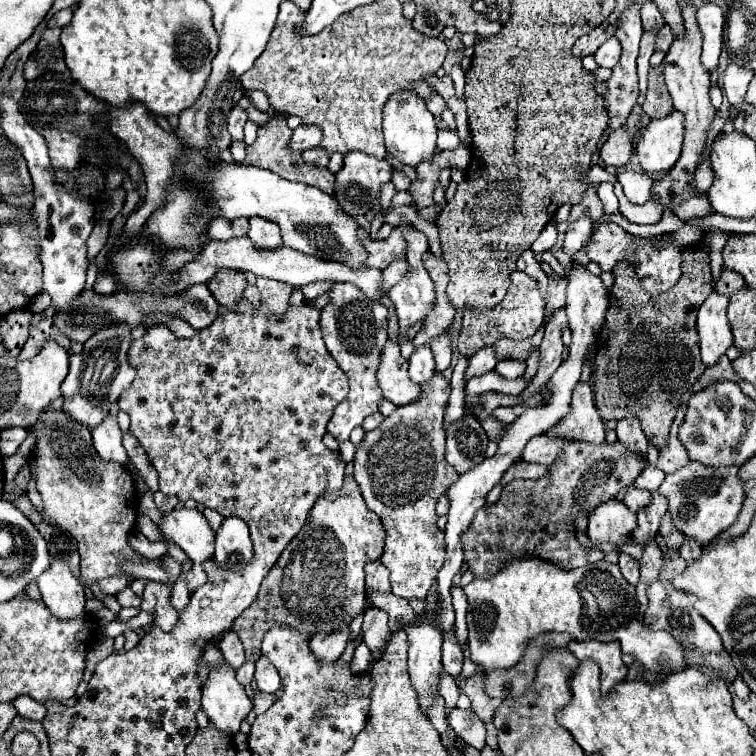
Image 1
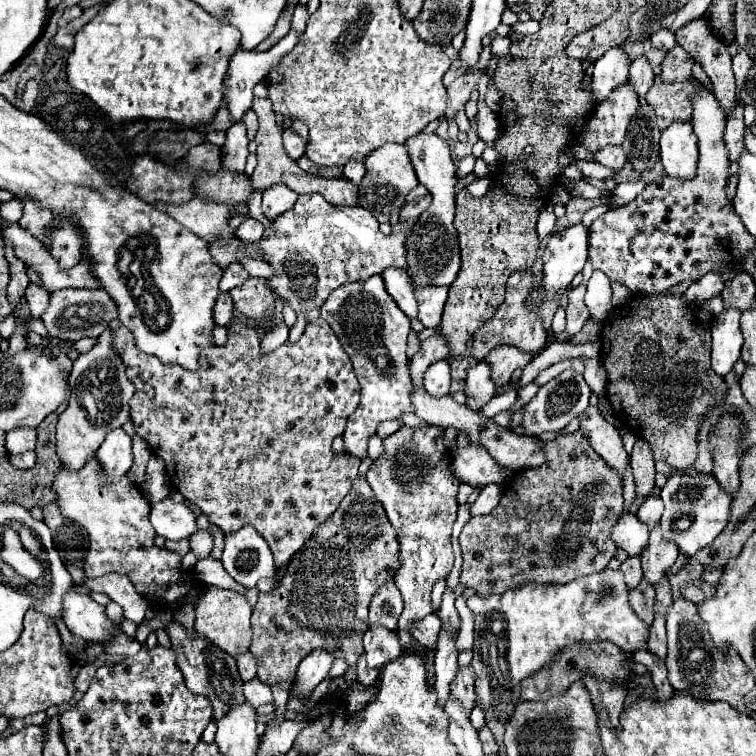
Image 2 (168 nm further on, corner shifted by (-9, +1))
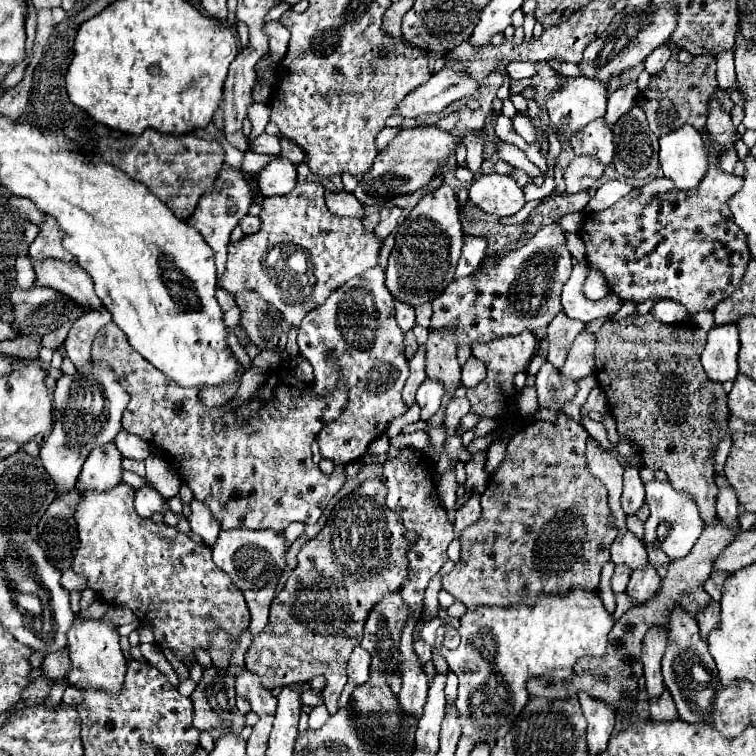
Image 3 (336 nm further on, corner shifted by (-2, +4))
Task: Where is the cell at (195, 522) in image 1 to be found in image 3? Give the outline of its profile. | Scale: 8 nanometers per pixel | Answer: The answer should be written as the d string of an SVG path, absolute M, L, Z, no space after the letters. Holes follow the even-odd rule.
M141 486L135 490L135 508L143 518L151 518L155 512L165 512L165 500L151 486Z

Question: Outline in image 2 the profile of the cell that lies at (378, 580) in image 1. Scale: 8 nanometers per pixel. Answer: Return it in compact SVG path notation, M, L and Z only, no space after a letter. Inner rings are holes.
M394 581L384 583L370 603L370 627L384 625L388 629L396 629L400 613L402 613L402 597L398 587L394 585Z

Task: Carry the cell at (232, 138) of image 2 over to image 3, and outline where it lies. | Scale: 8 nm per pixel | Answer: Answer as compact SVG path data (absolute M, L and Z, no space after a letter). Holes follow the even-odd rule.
M223 166L217 180L215 180L215 188L207 194L201 196L197 210L193 212L193 216L187 220L193 228L197 228L201 232L201 236L205 238L205 242L213 248L215 252L215 264L217 264L218 278L225 274L225 258L227 258L227 244L229 244L229 234L231 230L237 226L237 222L249 214L249 208L253 204L253 188L249 184L249 180L245 180L243 172L231 168L231 166Z

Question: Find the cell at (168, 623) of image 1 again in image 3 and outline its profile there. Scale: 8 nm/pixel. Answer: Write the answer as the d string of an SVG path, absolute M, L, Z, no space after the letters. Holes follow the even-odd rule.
M211 666L209 670L203 672L203 678L195 688L195 692L191 694L191 700L195 708L195 720L193 720L195 728L209 732L213 740L219 740L219 736L223 734L239 736L239 732L243 730L245 716L235 708L235 680L231 674L225 674L215 666Z

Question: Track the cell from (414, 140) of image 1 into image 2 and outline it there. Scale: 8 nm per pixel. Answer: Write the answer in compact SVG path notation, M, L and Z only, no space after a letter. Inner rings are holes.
M418 133L406 141L408 153L414 163L418 181L432 193L430 207L412 225L410 237L406 241L408 267L414 285L450 285L460 269L460 249L458 233L452 225L454 221L454 195L456 195L456 167L450 157L448 143L436 133Z

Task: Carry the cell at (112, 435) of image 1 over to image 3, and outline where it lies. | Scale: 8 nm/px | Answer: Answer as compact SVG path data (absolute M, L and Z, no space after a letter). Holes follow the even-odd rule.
M113 442L95 448L77 478L77 490L105 492L121 482L121 452Z

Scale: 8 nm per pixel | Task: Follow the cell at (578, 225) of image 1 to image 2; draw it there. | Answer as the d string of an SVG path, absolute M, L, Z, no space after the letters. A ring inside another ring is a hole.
M572 225L550 237L544 251L544 283L548 295L564 293L588 259L588 227Z

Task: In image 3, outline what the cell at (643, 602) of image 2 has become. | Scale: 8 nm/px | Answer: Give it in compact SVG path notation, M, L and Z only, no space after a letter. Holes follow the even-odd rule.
M665 690L657 700L651 700L651 720L675 720L677 718L677 708L671 700L671 694Z

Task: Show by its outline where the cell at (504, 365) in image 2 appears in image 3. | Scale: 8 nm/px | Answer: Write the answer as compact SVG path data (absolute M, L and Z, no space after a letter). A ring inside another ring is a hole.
M471 356L465 364L463 364L463 376L461 376L461 384L465 388L477 386L485 376L485 364L481 360L477 360L475 356Z

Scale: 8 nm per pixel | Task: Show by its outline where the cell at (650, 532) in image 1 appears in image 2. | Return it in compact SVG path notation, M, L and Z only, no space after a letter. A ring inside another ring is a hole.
M660 523L654 525L654 529L650 533L650 541L644 547L640 559L642 559L644 577L652 585L656 585L660 581L660 577L666 575L666 571L676 563L676 559L678 559L678 545L676 543L668 543L666 539L662 539Z

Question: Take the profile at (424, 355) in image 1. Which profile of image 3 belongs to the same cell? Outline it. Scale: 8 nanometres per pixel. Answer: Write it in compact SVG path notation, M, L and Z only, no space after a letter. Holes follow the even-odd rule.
M425 380L417 390L417 404L421 406L421 420L429 422L433 414L437 414L443 398L443 388L435 380Z

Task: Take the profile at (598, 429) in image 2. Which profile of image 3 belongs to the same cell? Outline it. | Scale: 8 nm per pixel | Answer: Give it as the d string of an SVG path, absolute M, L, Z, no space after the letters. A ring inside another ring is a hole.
M593 444L587 446L587 468L591 474L595 474L609 490L609 508L615 516L615 524L619 534L623 536L623 532L627 532L627 524L625 518L627 514L621 508L621 480L623 480L623 466L607 452L607 450L597 450Z

